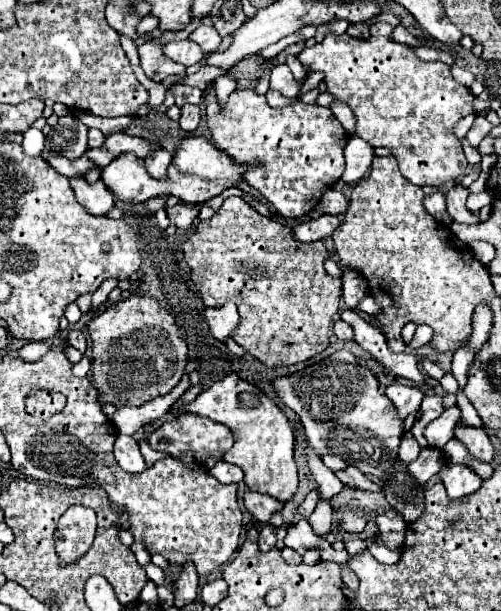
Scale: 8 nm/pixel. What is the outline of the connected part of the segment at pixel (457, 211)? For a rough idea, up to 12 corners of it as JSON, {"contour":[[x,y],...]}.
{"contour":[[455,184],[447,192],[447,210],[455,222],[477,224],[465,208],[469,190]]}

